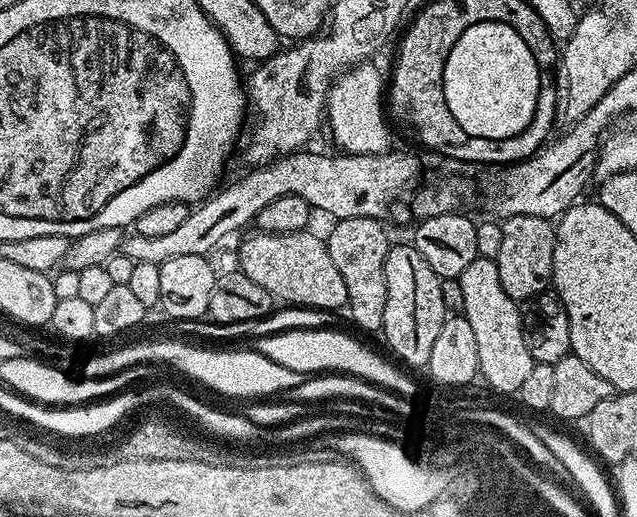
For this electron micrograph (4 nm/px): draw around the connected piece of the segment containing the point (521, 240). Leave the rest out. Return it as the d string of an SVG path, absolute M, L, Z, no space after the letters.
M515 215L503 220L500 228L502 229L502 249L495 261L498 265L498 278L502 281L502 289L506 289L508 296L517 301L545 294L552 282L554 265L556 229L553 220Z

